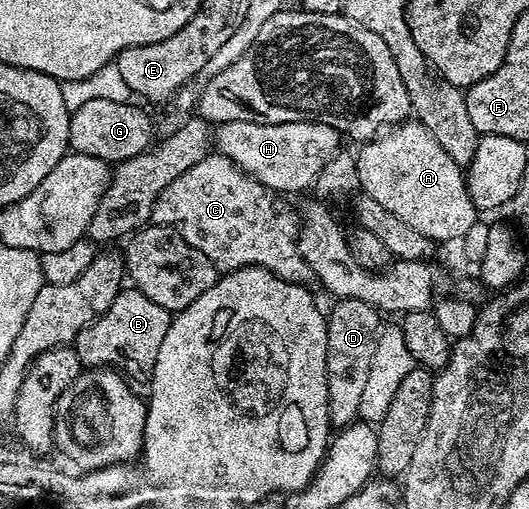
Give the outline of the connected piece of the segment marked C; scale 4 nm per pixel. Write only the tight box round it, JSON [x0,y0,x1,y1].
[150,153,310,284]

